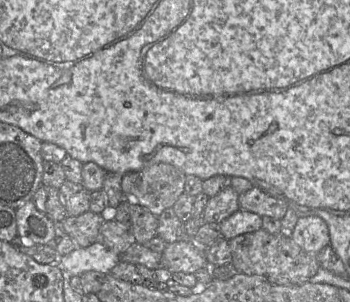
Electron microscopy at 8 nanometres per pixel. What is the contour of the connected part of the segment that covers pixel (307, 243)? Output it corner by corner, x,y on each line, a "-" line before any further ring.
299,216
289,234
302,249
316,255
330,244
328,225
318,216

